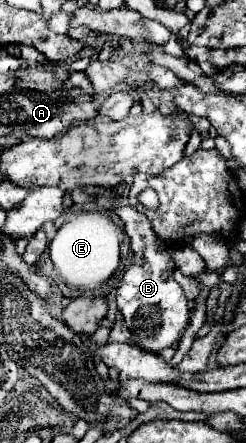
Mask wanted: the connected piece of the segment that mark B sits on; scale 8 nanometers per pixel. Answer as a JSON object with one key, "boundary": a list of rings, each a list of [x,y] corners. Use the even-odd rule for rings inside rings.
{"boundary":[[[114,195],[114,213],[122,219],[124,231],[130,237],[130,249],[134,253],[134,263],[126,269],[120,287],[116,289],[116,305],[124,315],[124,321],[132,333],[130,343],[140,347],[142,351],[158,353],[166,347],[172,347],[180,333],[188,325],[188,301],[182,287],[172,279],[174,261],[172,247],[166,247],[154,231],[144,213],[140,213],[134,205],[128,203],[126,195]]]}

